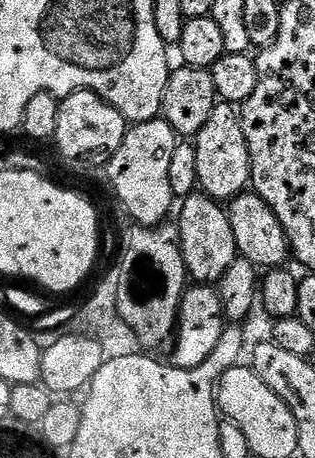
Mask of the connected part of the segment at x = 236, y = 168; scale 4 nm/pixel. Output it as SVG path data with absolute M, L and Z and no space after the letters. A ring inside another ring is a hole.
M216 101L205 128L196 134L193 143L197 156L198 189L210 198L230 200L244 193L251 185L249 144L245 142L245 128L240 107Z

